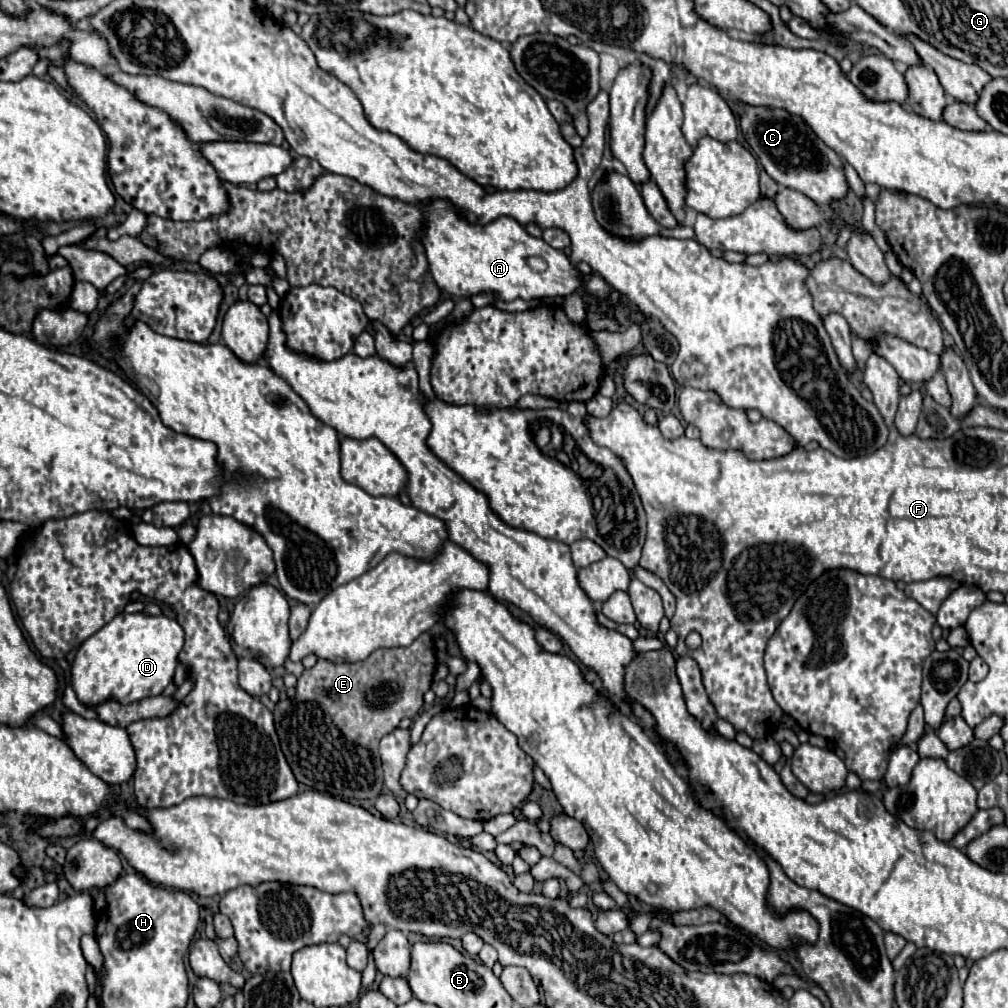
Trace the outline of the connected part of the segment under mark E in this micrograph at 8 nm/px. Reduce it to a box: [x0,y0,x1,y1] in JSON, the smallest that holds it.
[273,634,435,800]

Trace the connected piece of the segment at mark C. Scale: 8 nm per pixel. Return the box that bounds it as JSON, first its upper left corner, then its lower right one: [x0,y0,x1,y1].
[737,102,847,206]

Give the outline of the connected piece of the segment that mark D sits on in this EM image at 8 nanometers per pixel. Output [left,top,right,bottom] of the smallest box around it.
[71,612,185,706]

